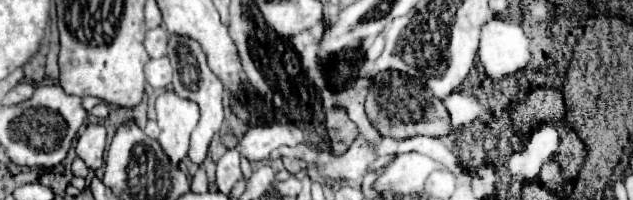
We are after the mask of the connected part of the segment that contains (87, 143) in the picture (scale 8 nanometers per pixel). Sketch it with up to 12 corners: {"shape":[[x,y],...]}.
{"shape":[[87,126],[77,156],[97,170],[103,164],[105,128]]}

